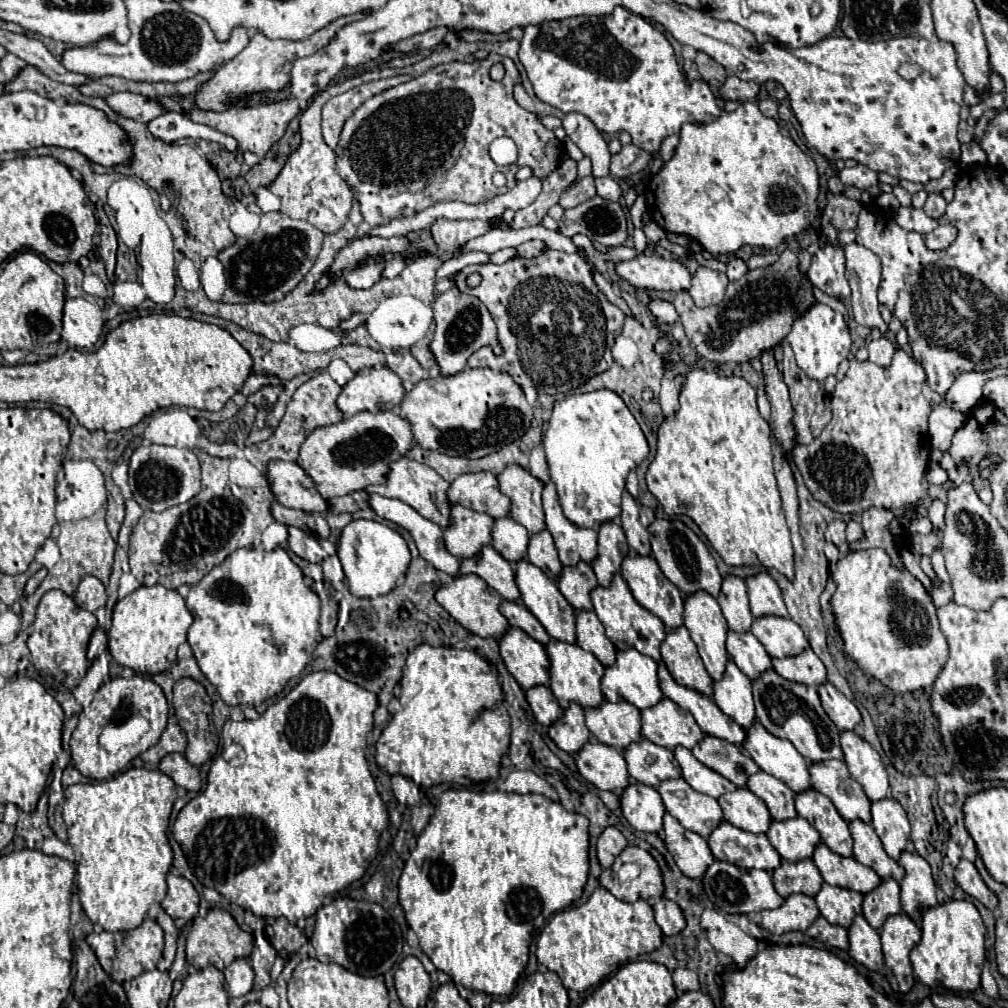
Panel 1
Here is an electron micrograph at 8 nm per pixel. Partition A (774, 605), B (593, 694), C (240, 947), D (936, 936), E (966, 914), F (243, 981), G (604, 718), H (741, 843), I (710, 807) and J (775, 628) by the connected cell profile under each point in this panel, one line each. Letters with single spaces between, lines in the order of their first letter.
A
B
C
D E
F
G
H
I
J

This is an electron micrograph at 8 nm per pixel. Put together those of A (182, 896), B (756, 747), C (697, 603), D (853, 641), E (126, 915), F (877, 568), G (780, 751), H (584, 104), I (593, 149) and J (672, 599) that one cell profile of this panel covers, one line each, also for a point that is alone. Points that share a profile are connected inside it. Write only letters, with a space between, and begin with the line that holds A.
A
B G
C
D F
E
H
I
J

